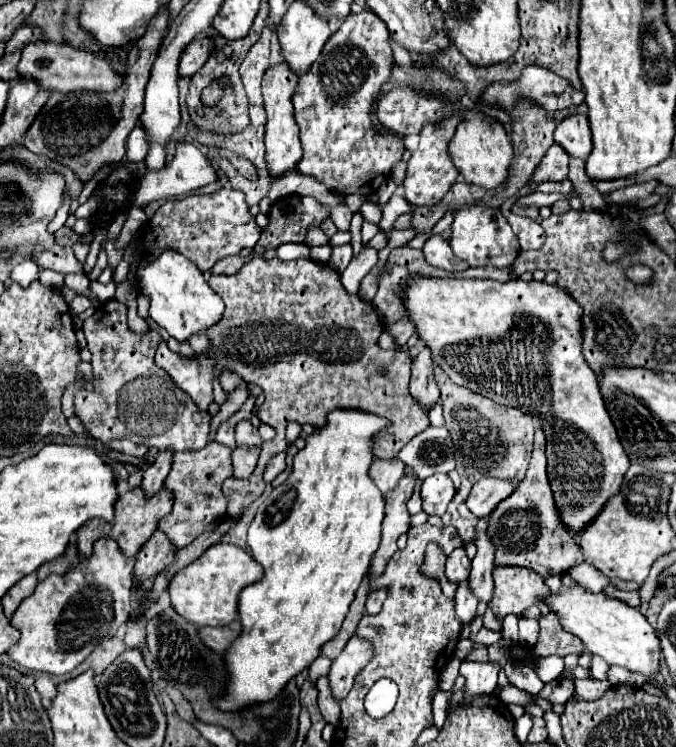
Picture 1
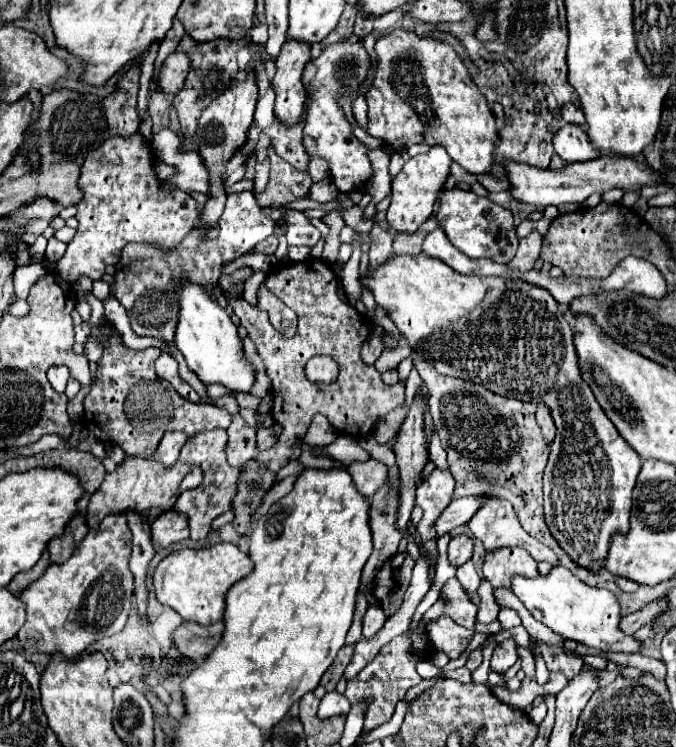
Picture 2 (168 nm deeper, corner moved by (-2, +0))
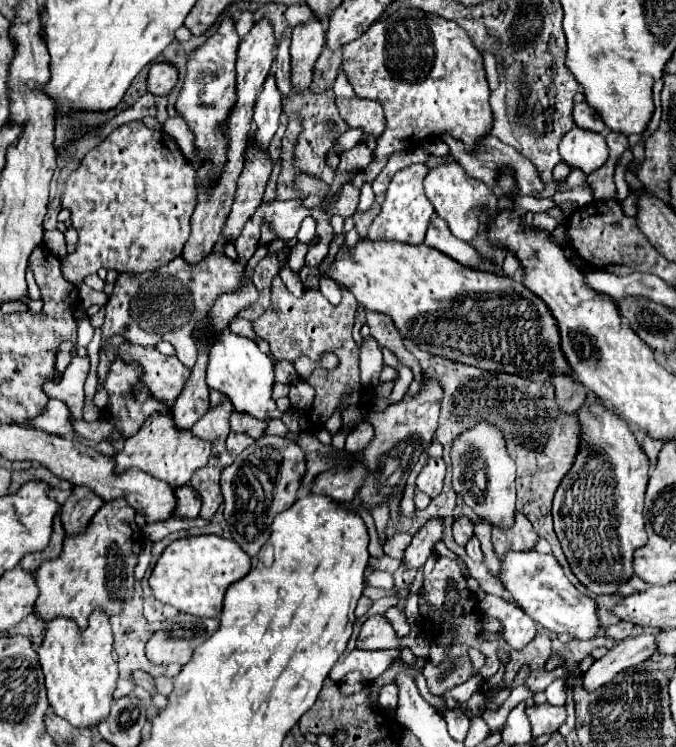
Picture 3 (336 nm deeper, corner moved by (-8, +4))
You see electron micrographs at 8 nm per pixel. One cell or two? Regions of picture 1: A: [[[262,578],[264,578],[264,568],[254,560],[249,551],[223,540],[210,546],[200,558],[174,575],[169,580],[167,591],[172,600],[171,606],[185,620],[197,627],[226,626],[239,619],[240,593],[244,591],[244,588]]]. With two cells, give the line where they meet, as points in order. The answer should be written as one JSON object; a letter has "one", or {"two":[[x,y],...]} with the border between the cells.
{"A":"one"}

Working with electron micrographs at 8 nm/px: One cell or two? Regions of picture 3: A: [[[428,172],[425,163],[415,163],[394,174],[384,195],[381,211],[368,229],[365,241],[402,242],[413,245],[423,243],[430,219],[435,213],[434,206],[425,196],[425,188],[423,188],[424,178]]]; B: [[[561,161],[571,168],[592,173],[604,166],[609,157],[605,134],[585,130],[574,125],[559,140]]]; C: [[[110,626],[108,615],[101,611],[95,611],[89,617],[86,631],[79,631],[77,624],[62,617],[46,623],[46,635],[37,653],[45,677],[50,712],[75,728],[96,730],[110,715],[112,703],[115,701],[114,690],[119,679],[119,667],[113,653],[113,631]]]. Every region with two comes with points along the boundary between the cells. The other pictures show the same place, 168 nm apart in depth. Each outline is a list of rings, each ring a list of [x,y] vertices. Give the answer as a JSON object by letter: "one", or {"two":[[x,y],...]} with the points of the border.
{"A":"one","B":"one","C":"one"}

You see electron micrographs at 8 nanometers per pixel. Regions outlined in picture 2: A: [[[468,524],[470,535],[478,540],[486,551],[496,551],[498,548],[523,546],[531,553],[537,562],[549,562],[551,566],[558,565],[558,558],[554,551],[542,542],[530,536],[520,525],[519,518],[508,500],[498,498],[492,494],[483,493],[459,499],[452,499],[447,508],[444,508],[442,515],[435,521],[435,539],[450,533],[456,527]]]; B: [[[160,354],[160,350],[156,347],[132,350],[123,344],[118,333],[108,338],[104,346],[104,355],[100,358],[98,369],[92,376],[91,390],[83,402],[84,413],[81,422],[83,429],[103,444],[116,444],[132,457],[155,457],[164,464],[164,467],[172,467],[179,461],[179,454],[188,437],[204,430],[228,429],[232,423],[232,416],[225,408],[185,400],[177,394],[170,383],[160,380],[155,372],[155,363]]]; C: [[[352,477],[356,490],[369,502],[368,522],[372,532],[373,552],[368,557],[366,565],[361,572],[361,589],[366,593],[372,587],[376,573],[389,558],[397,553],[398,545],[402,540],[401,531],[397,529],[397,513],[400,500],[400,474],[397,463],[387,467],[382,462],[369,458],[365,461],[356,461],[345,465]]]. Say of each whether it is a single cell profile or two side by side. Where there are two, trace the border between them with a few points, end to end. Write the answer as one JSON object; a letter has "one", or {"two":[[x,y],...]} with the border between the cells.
{"A":{"two":[[482,494],[481,504],[467,523]]},"B":{"two":[[188,436],[181,430],[168,430],[159,440],[154,452],[155,456]]},"C":{"two":[[388,467],[384,482],[367,498]]}}

